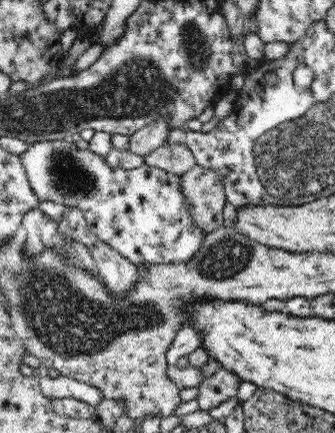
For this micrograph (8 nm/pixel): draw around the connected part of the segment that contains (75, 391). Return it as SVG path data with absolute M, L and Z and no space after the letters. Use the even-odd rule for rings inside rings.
M40 375L36 379L47 398L75 398L91 406L97 406L105 398L101 389L93 385L59 375L57 378Z

